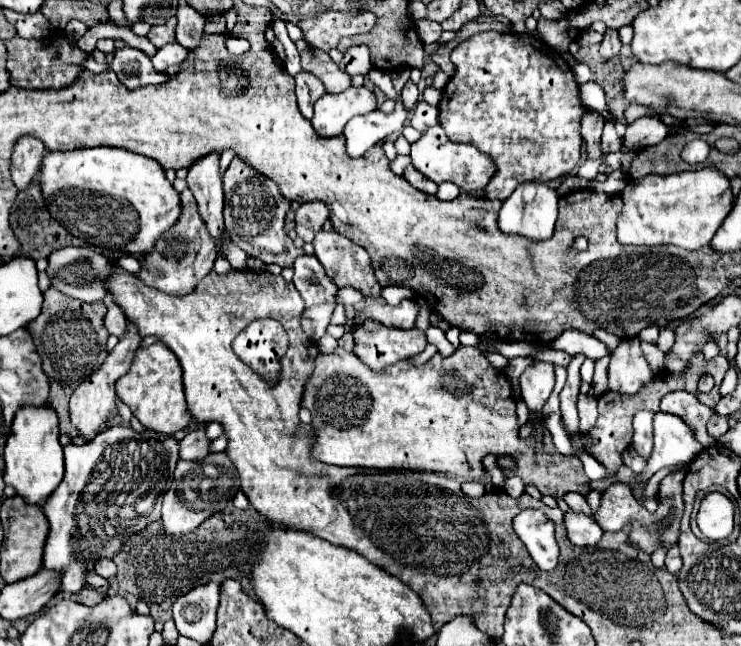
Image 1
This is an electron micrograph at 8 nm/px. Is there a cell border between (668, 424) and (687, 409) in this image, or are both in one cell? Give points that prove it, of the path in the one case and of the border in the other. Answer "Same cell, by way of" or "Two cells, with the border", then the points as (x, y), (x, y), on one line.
Two cells, with the border (659, 411), (673, 413), (675, 416), (681, 417), (695, 431), (695, 436), (698, 438), (698, 441), (702, 443), (704, 449)

